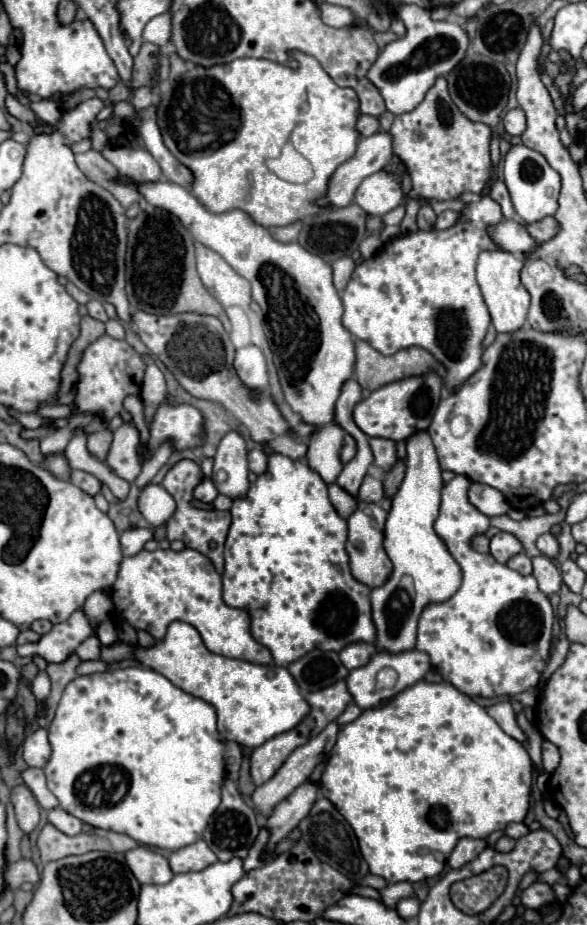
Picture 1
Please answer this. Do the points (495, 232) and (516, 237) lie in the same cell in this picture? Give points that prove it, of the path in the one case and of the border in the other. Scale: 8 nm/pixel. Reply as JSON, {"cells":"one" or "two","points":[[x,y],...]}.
{"cells":"one","points":[[506,235]]}

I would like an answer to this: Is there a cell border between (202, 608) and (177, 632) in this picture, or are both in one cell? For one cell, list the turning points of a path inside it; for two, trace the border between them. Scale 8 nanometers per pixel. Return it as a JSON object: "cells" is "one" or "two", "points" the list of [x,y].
{"cells":"two","points":[[156,642],[164,640],[168,627],[174,621],[183,621],[198,630],[208,651],[216,653],[216,655],[260,664]]}

